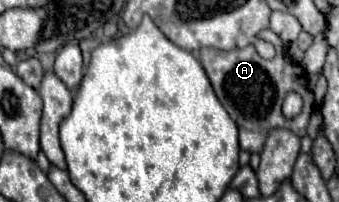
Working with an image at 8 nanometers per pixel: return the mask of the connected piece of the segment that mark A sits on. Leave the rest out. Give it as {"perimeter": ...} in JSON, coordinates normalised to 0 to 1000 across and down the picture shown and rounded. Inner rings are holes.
{"perimeter":[[[773,149],[767,188],[808,218],[814,277],[802,297],[779,297],[749,228],[726,228],[714,248],[678,248],[678,257],[655,257],[637,238],[590,248],[590,317],[608,347],[643,495],[655,505],[678,584],[702,614],[708,733],[755,762],[773,752],[779,693],[791,683],[791,653],[802,653],[802,634],[850,634],[891,683],[903,663],[903,614],[914,594],[914,554],[926,525],[926,465],[909,446],[903,356],[873,307],[844,297],[838,208],[826,198],[826,178],[808,168],[802,149]],[[850,455],[879,455],[897,485],[897,545],[867,594],[844,594],[826,545],[832,495]]]}

